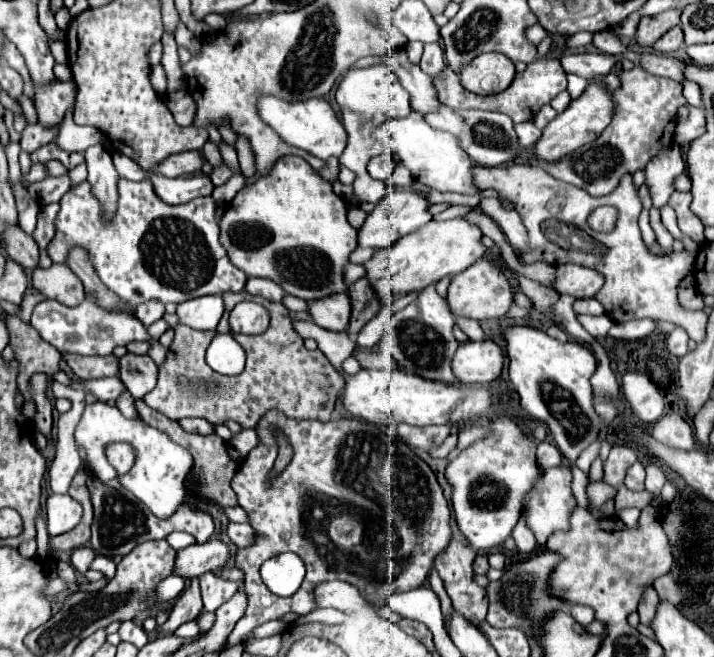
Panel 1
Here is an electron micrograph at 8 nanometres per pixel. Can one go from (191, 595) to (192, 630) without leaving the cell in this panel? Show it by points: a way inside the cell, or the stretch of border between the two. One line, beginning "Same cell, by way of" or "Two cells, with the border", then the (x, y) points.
Two cells, with the border (174, 634), (174, 631), (176, 631), (178, 627), (181, 627), (182, 625), (189, 623), (190, 621), (197, 620)

